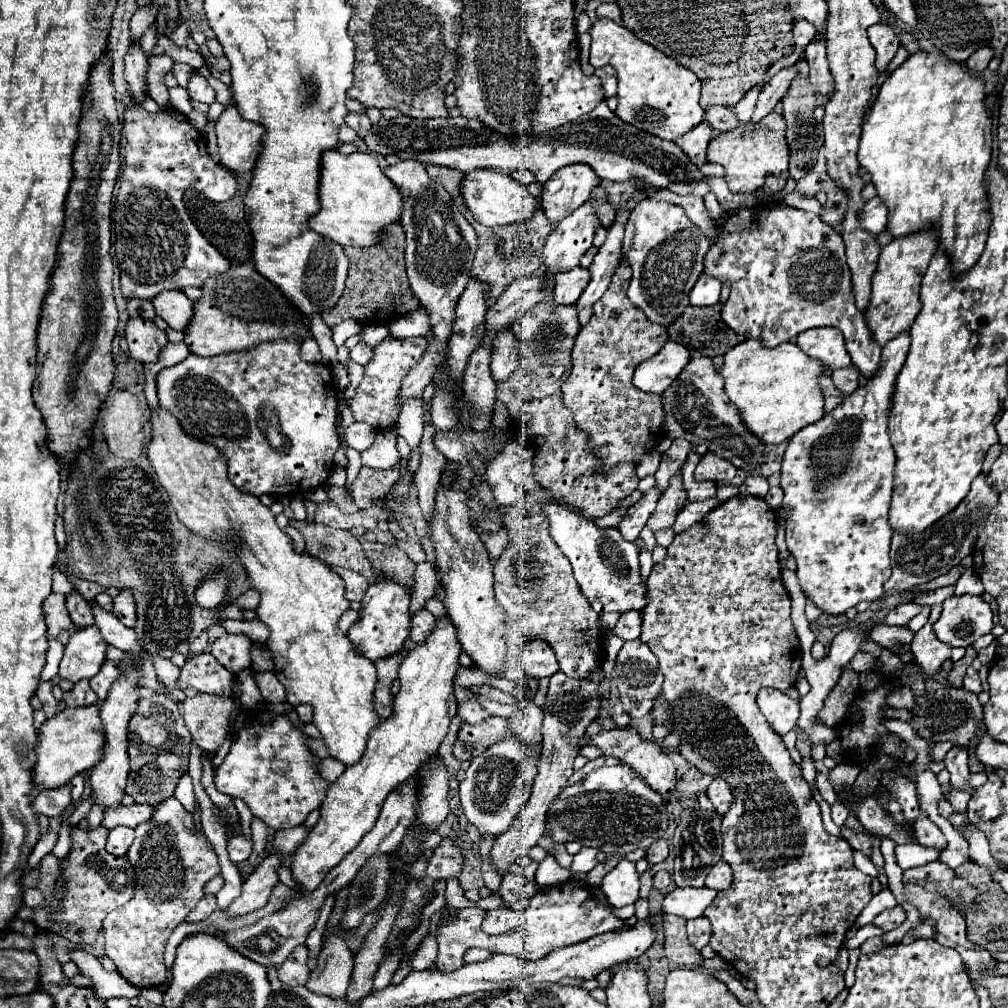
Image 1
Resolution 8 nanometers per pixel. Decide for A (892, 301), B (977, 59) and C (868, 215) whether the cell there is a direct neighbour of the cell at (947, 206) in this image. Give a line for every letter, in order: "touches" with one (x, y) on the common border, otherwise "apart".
A: touches (911, 233)
B: touches (969, 69)
C: touches (885, 208)

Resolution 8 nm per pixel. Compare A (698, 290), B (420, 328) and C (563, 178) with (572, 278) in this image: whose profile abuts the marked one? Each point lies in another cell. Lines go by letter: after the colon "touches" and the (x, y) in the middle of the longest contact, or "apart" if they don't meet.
A: apart
B: apart
C: apart

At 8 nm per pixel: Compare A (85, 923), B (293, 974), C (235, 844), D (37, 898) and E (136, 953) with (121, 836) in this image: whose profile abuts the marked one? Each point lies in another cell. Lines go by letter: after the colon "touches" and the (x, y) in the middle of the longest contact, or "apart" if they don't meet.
A: touches (108, 851)
B: apart
C: apart
D: apart
E: touches (132, 842)

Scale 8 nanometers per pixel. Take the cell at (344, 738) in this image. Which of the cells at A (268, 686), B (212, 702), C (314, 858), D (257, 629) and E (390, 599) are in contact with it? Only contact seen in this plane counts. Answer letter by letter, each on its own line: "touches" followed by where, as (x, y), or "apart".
A: touches (280, 683)
B: apart
C: touches (366, 745)
D: touches (267, 628)
E: touches (357, 650)

